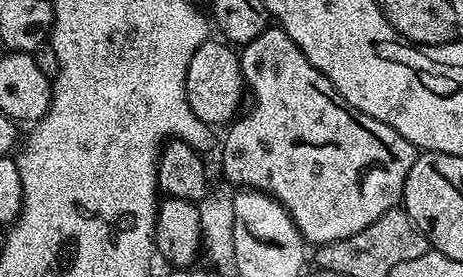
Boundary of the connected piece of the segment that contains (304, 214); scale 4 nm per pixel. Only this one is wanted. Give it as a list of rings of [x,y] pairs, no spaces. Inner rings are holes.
[[[276,24],[270,25],[268,30],[264,30],[255,40],[251,40],[243,47],[239,57],[241,59],[241,74],[245,77],[245,84],[251,98],[253,94],[253,107],[249,111],[246,109],[226,129],[230,130],[225,134],[225,151],[221,154],[221,166],[225,169],[226,176],[234,182],[234,187],[264,190],[266,194],[277,199],[283,204],[283,208],[289,213],[293,223],[297,225],[297,231],[305,237],[306,243],[312,244],[314,247],[326,246],[327,243],[335,240],[347,240],[347,236],[355,236],[355,232],[363,232],[363,228],[367,228],[367,224],[379,220],[379,216],[383,216],[383,212],[394,209],[402,201],[407,172],[411,172],[411,164],[415,164],[419,153],[417,147],[412,146],[403,136],[399,136],[399,132],[395,132],[395,128],[391,128],[387,124],[375,120],[375,116],[367,116],[367,112],[359,112],[359,108],[347,104],[347,100],[343,100],[343,96],[335,88],[335,84],[331,84],[331,80],[327,80],[327,76],[323,76],[323,72],[319,72],[319,68],[315,68],[315,64],[311,64],[311,60],[307,60],[307,56],[303,56],[299,44],[295,44],[295,40],[291,40],[291,36],[287,36],[285,30]]]

